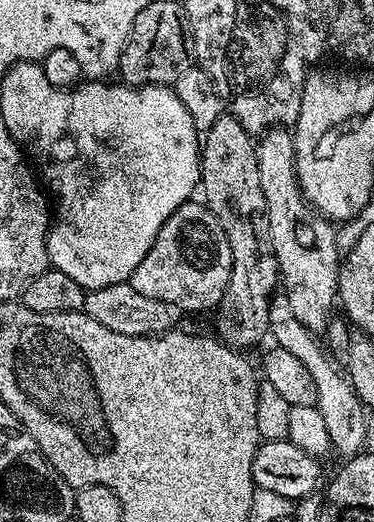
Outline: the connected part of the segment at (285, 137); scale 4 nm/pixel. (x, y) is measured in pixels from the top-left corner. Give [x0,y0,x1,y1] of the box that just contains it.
[257,129,341,332]

